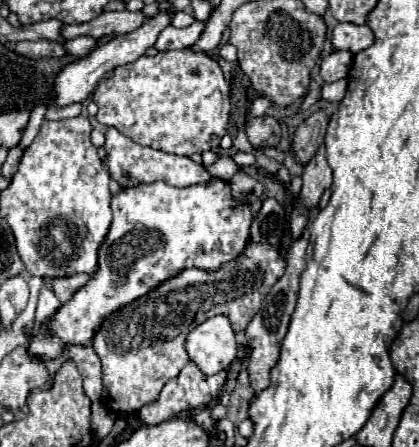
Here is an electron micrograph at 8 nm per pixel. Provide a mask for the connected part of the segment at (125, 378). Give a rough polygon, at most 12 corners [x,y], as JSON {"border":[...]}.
{"border":[[248,243],[218,271],[184,269],[94,335],[102,401],[136,413],[190,361],[188,333],[236,333],[284,275]]}

